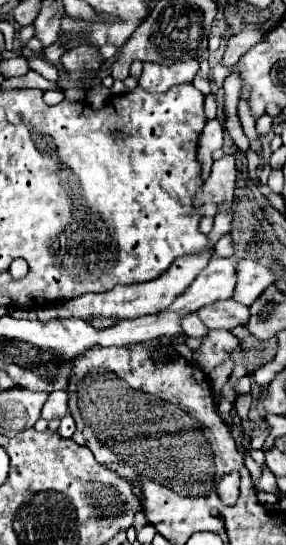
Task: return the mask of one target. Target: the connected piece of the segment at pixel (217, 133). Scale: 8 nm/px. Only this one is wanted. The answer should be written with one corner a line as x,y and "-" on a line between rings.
217,119
207,121
201,137
199,137
199,151
197,151
197,159
201,163
201,179
207,179
209,169
213,165
211,153
223,147
223,127

